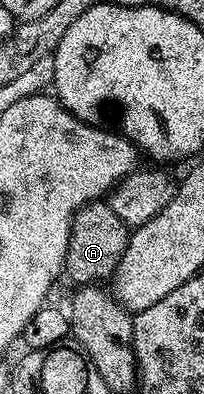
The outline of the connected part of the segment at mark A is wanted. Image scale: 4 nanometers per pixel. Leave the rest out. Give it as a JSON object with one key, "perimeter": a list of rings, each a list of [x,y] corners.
{"perimeter":[[[109,203],[85,204],[73,219],[64,275],[70,276],[77,286],[93,286],[98,282],[108,281],[127,250],[130,231],[129,225],[123,222],[123,218],[119,218],[119,214],[115,214],[115,210],[111,210]]]}

